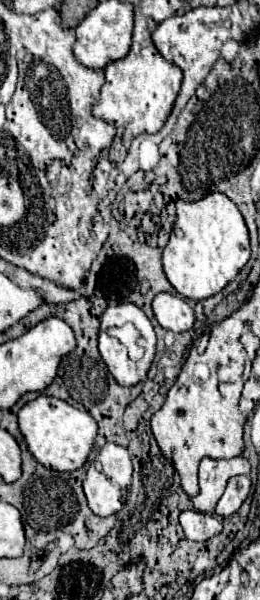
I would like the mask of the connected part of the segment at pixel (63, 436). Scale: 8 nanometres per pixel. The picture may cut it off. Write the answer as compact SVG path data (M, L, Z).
M38 396L36 400L28 402L18 412L18 424L32 456L42 466L50 470L58 470L58 472L82 468L82 464L88 460L88 454L92 452L96 430L98 430L90 414L52 396Z

